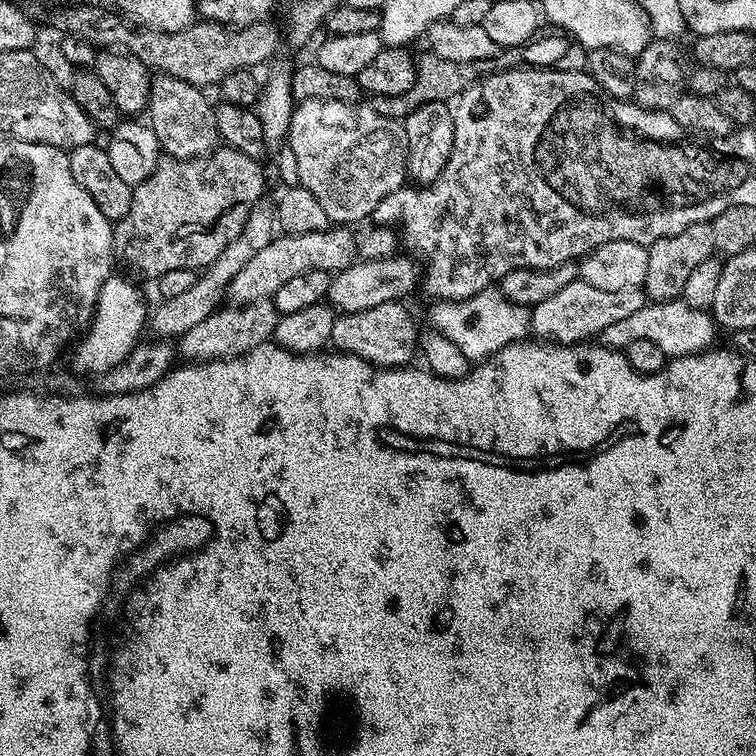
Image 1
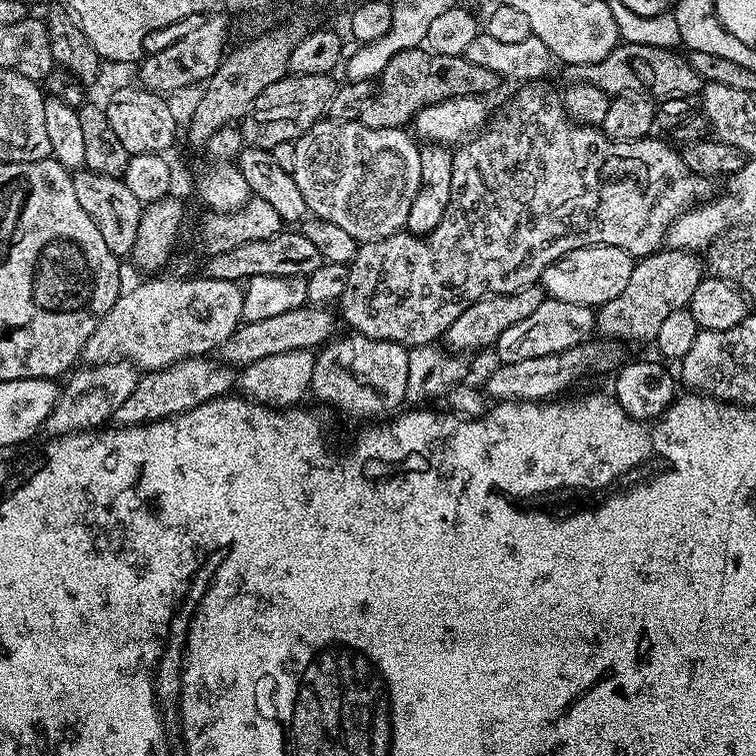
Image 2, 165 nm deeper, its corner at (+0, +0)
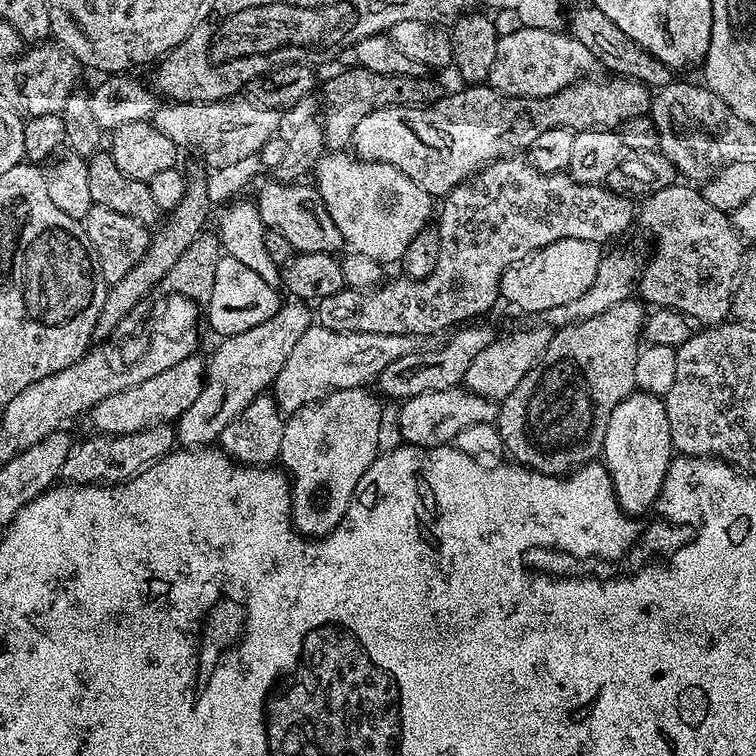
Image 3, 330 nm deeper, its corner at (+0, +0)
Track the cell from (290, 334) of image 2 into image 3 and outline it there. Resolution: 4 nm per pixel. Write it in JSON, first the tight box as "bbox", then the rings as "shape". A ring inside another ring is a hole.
{"bbox":[90,354,206,436],"shape":[[[193,354],[187,356],[186,358],[182,358],[182,362],[174,362],[174,366],[170,366],[170,370],[162,370],[162,374],[154,374],[154,378],[146,378],[146,382],[138,382],[138,386],[130,386],[126,390],[122,390],[121,392],[115,392],[114,394],[110,394],[106,398],[102,398],[98,401],[98,403],[92,408],[90,413],[90,419],[92,419],[92,424],[97,433],[103,434],[105,436],[125,436],[126,434],[134,434],[135,432],[141,432],[143,428],[151,428],[154,424],[163,424],[165,422],[175,422],[179,420],[180,415],[186,411],[190,406],[194,406],[194,398],[198,398],[198,394],[202,390],[202,386],[204,385],[204,378],[206,375],[206,364],[202,359],[199,360],[199,355]]]}

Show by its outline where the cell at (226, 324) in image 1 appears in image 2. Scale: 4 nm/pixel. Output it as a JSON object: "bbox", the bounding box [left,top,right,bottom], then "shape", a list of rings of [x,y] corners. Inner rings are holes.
{"bbox":[115,356,237,426],"shape":[[[192,356],[189,360],[179,360],[176,364],[160,368],[156,372],[144,372],[134,386],[130,398],[126,398],[122,406],[118,406],[115,423],[120,426],[151,424],[153,420],[166,420],[194,410],[202,406],[202,402],[229,395],[237,387],[237,373],[228,366],[215,368],[210,361],[211,359],[203,356]]]}

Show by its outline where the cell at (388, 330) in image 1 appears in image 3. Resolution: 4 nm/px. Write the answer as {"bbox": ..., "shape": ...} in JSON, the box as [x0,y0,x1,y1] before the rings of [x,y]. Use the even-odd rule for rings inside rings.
{"bbox":[279,386,382,538],"shape":[[[364,386],[340,388],[317,404],[302,406],[302,410],[291,413],[284,421],[279,463],[292,485],[292,527],[301,536],[319,538],[329,536],[336,529],[350,506],[350,498],[354,498],[358,482],[362,482],[362,474],[366,474],[376,457],[381,455],[378,426],[382,404],[376,401],[375,391],[368,391],[372,390]]]}

